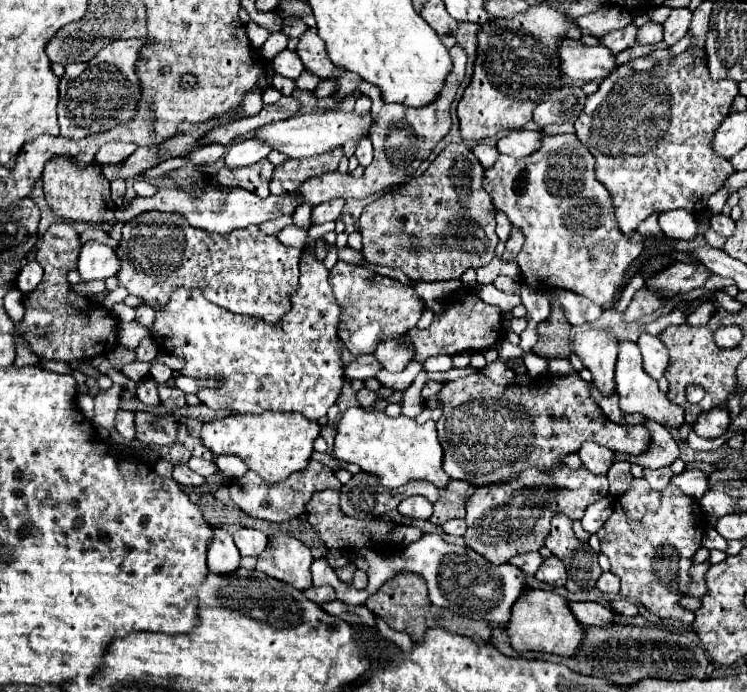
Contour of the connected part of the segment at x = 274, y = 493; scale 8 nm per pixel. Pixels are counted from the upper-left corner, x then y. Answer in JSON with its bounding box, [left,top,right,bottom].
[229,461,341,523]

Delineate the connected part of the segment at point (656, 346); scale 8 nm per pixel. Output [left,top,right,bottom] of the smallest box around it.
[637,333,669,379]

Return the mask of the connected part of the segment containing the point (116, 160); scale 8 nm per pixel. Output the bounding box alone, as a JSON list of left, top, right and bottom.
[93,143,137,167]

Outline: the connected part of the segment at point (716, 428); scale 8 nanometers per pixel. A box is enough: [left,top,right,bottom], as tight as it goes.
[693,407,731,439]

